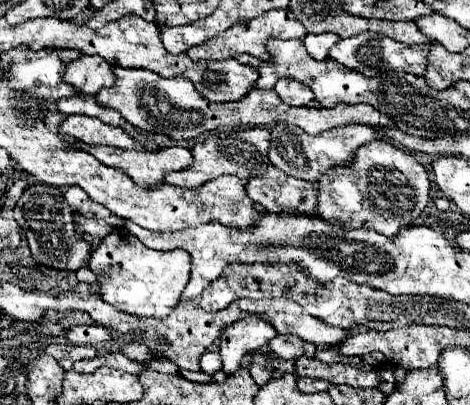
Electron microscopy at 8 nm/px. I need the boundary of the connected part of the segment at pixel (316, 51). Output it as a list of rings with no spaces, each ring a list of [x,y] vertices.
[[[309,33],[303,43],[307,47],[307,53],[317,59],[317,61],[323,61],[323,59],[329,59],[329,49],[339,43],[341,37],[339,35],[333,35],[333,33],[319,33],[319,35],[313,35]]]

